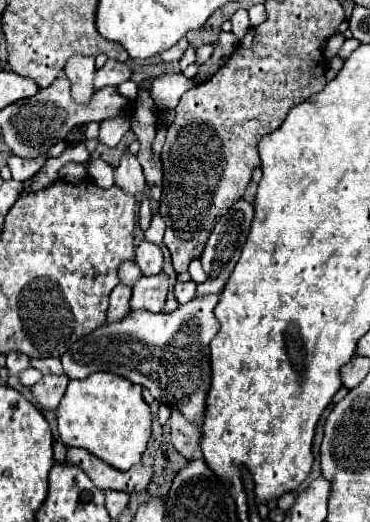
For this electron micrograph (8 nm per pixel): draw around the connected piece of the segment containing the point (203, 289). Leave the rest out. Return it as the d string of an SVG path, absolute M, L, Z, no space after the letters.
M244 199L236 201L236 203L228 209L228 213L218 219L216 227L212 229L212 233L210 233L210 237L208 237L208 241L206 241L204 253L202 253L202 257L200 257L202 267L204 267L206 275L208 275L208 279L198 285L198 295L210 295L210 293L216 293L216 295L218 295L218 293L222 293L224 283L230 279L230 273L232 273L234 265L238 263L240 251L242 251L242 247L244 247L244 243L246 243L246 237L248 237L248 233L250 233L252 219L254 219L254 207L252 207L248 201L244 201Z

